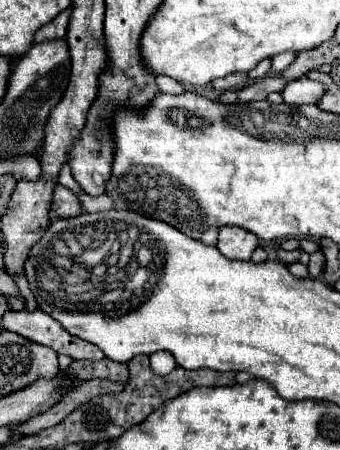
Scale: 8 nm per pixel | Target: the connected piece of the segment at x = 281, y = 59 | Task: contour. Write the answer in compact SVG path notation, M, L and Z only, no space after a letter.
M283 52L283 54L273 56L273 60L271 60L271 72L273 72L273 74L283 72L293 60L295 60L295 52Z

